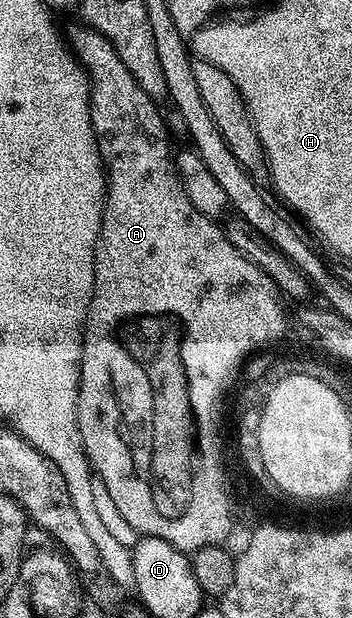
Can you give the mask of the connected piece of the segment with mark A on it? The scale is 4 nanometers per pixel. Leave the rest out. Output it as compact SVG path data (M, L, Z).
M73 25L70 31L67 31L67 43L71 48L74 55L81 61L81 66L85 69L85 74L89 77L91 84L89 89L89 112L91 113L91 121L93 122L93 132L97 138L97 148L101 154L102 160L105 165L105 173L107 176L107 186L105 189L105 208L101 214L101 228L99 229L99 237L97 238L97 250L93 253L93 300L89 303L89 312L85 318L85 326L83 328L83 342L81 345L81 381L77 384L77 427L81 430L81 447L84 454L87 456L92 470L103 481L103 485L107 485L107 493L111 493L112 499L115 501L115 506L119 508L119 513L123 513L123 518L131 524L131 529L135 529L138 536L144 537L150 535L156 539L162 539L167 541L171 545L175 545L175 549L186 553L192 553L203 549L207 545L221 545L224 544L227 537L227 529L230 528L229 515L225 515L225 495L221 495L221 483L217 483L217 463L213 463L213 439L209 439L209 427L203 427L203 421L201 417L197 415L197 411L193 409L193 401L197 405L197 409L205 409L207 403L211 403L213 399L213 377L217 377L215 371L219 371L219 375L226 379L231 380L234 375L234 368L237 366L237 362L240 356L243 356L245 349L249 347L249 337L247 337L247 317L263 317L265 315L265 305L269 303L275 303L275 299L283 299L280 291L277 290L277 286L271 281L271 277L267 277L267 273L263 273L263 269L259 269L249 258L243 254L239 249L235 249L235 245L231 245L231 241L225 236L222 224L206 217L203 213L199 213L199 209L195 209L195 205L191 205L191 201L187 197L187 193L183 189L181 184L181 177L177 174L177 168L174 160L171 158L171 151L169 155L169 144L171 144L171 138L168 132L165 130L165 120L158 113L158 104L151 97L147 97L147 93L143 93L143 89L133 80L131 73L127 69L127 65L123 65L123 61L119 57L119 53L115 53L115 49L103 36L98 34L97 31L84 25Z

